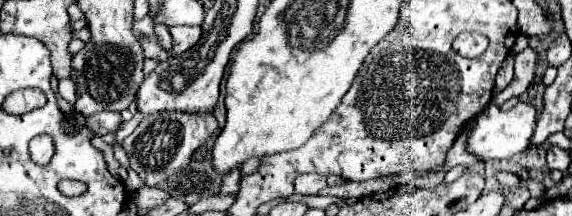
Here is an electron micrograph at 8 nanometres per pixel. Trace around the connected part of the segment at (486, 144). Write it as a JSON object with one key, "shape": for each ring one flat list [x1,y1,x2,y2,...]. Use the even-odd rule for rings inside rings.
{"shape":[[517,103,511,111,499,111,497,105,489,105,481,115,477,115,475,127,467,135,467,153,475,155,481,163,495,159,509,159,511,155,523,153,533,135,533,127,537,121,537,111,531,103]]}

